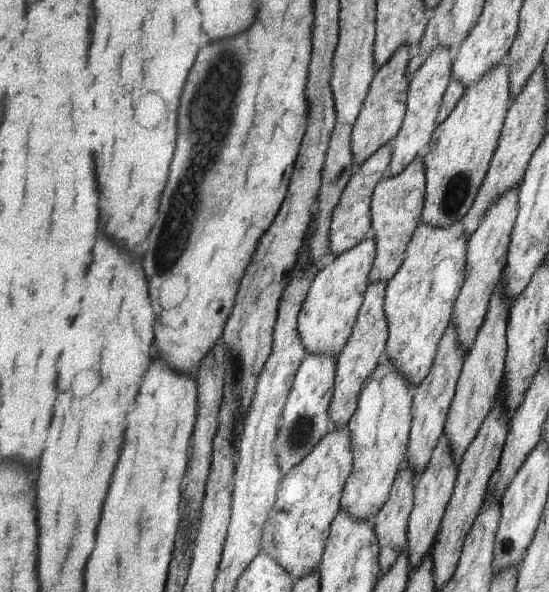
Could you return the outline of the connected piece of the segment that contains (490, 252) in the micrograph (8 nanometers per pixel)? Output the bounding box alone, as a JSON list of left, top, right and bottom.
[450,188,517,358]

